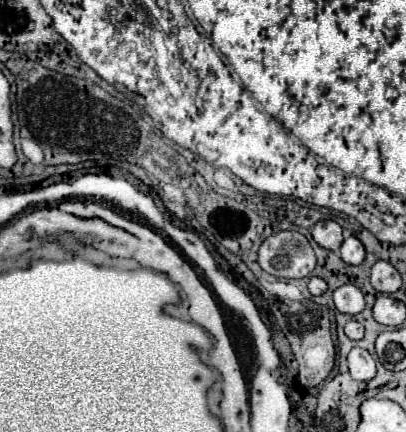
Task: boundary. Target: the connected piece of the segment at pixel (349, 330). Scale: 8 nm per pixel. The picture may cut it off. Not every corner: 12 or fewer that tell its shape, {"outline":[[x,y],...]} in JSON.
{"outline":[[357,320],[345,324],[345,334],[349,340],[363,338],[363,326]]}

